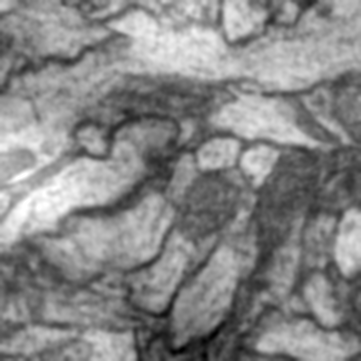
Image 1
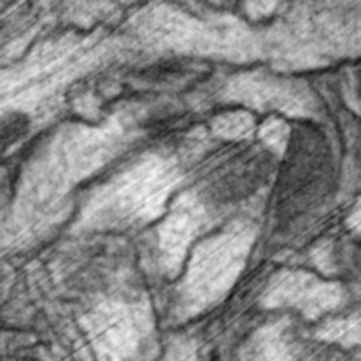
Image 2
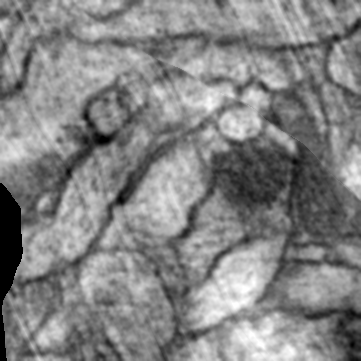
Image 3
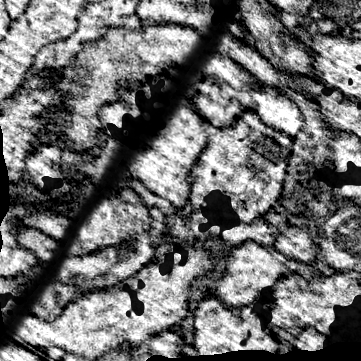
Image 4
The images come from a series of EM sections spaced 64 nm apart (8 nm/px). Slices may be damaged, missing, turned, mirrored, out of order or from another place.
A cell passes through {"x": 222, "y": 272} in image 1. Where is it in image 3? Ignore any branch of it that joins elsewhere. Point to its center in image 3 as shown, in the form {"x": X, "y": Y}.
{"x": 243, "y": 271}

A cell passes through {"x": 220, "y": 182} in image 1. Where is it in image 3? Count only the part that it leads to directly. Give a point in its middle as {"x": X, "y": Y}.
{"x": 249, "y": 187}

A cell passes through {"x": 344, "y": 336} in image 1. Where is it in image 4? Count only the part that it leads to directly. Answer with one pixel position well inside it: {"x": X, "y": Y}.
{"x": 251, "y": 270}

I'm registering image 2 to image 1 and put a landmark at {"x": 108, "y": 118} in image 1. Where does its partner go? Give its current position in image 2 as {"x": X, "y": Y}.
{"x": 106, "y": 89}

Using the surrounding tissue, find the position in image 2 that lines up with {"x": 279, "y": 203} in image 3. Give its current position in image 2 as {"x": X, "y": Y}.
{"x": 258, "y": 199}

